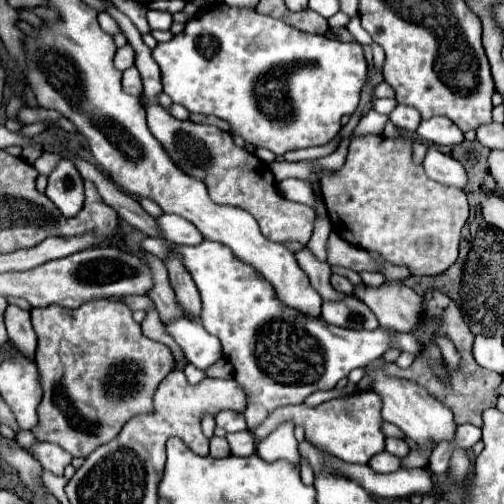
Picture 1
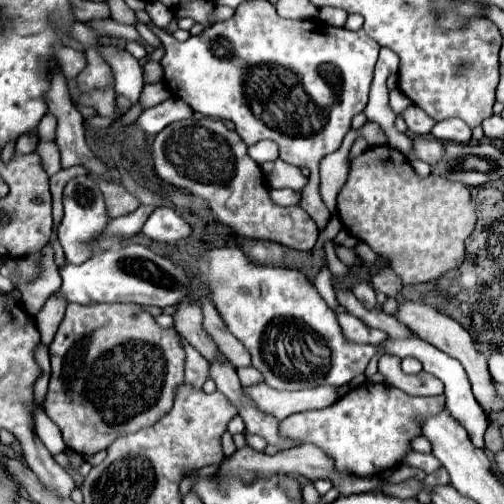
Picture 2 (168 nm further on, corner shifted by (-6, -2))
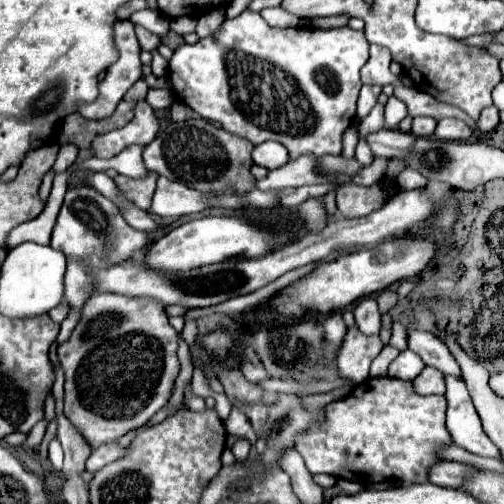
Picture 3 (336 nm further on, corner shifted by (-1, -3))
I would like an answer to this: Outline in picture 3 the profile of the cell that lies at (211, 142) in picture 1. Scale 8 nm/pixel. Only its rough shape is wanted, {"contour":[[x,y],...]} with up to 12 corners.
{"contour":[[204,118],[168,122],[150,172],[198,192],[256,188],[254,144]]}

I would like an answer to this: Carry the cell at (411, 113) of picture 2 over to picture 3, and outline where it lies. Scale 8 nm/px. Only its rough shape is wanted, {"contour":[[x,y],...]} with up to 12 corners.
{"contour":[[414,118],[414,136],[432,136],[436,128],[434,118]]}

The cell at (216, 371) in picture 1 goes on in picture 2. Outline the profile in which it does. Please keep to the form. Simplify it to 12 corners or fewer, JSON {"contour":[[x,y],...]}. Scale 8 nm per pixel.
{"contour":[[253,367],[237,369],[245,387],[263,383],[263,375]]}

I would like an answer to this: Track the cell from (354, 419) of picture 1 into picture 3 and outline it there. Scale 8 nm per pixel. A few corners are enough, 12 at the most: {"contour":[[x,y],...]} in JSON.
{"contour":[[366,378],[296,434],[310,474],[426,482],[446,398]]}

